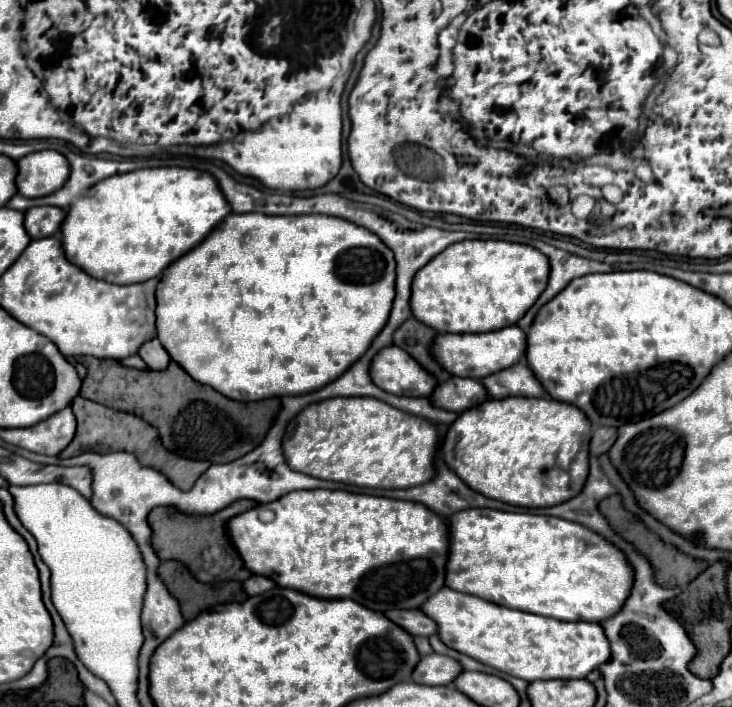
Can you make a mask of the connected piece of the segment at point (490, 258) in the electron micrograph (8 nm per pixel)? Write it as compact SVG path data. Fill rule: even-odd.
M464 240L464 242L456 242L452 246L448 246L444 252L440 252L436 258L432 258L414 278L412 282L412 314L414 318L418 318L420 322L432 326L438 332L492 332L492 330L500 330L504 326L516 324L538 300L538 296L542 294L542 290L546 288L546 278L550 278L550 260L546 258L546 254L542 254L540 250L534 250L532 246L526 244L512 244L512 242L504 242L504 240Z

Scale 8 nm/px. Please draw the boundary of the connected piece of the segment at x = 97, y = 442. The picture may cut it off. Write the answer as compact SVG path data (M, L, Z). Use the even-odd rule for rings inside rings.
M76 396L72 400L72 410L78 420L78 428L76 428L74 440L60 454L62 458L82 454L82 452L110 452L110 450L132 452L144 466L152 466L152 468L164 472L174 482L174 486L178 486L180 490L190 490L194 486L194 482L210 468L210 464L206 460L190 460L190 458L184 458L184 456L178 456L178 454L166 450L160 442L158 430L134 414L106 408L102 404L86 400L82 396Z

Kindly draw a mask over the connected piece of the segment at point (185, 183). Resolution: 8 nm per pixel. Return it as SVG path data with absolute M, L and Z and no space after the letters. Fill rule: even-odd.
M142 168L128 174L116 174L96 184L94 196L78 196L62 224L62 246L66 258L94 278L112 284L134 284L160 276L174 260L196 248L218 224L224 222L232 208L222 194L218 180L196 168Z

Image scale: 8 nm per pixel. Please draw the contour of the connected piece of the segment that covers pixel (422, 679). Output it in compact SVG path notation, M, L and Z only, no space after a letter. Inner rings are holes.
M434 652L434 654L424 656L418 662L414 670L414 682L442 686L442 684L450 684L460 672L462 672L462 666L454 658Z

